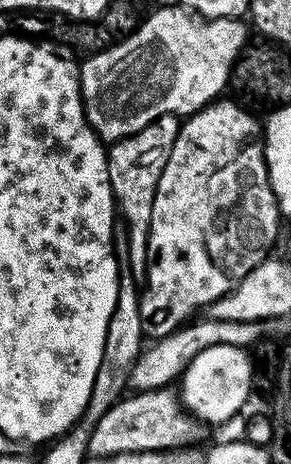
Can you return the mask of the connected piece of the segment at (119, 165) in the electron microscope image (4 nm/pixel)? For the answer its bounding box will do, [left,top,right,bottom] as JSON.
[108,116,182,273]

